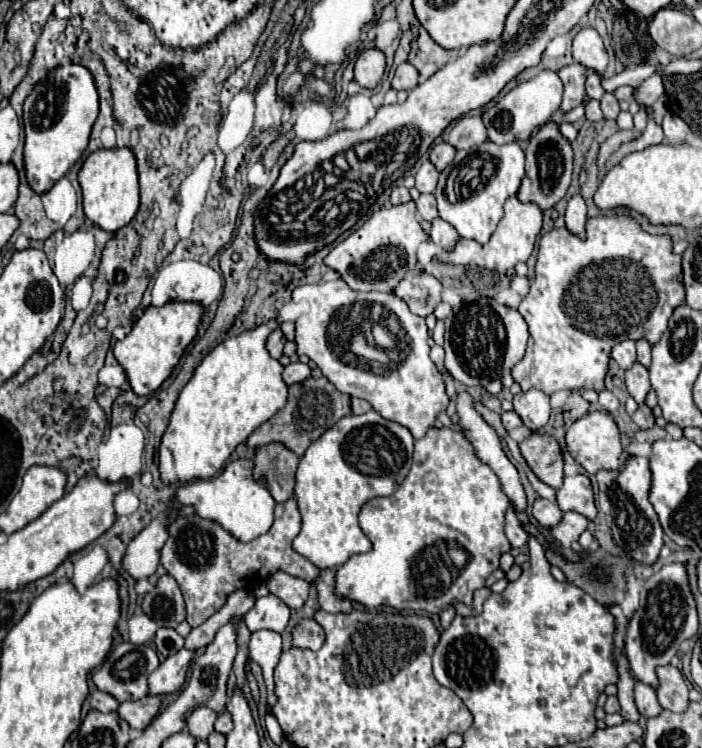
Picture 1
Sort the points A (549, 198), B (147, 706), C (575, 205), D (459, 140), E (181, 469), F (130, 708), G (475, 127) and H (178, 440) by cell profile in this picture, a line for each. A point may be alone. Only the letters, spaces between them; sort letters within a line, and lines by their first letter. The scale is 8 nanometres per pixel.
A
B F
C
D G
E H

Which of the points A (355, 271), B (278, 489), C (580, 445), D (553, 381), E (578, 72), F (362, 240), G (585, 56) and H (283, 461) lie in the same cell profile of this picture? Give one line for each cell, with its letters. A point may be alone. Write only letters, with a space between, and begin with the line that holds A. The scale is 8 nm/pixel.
A F
B H
C
D
E
G

